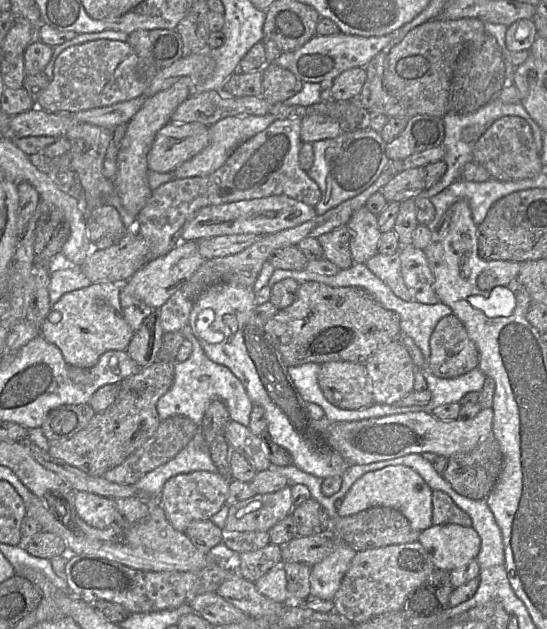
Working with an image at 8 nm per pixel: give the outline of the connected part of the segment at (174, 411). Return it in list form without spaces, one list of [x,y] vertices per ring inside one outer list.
[[[189,323],[180,332],[192,343],[192,352],[185,361],[174,365],[173,384],[156,405],[159,419],[162,421],[174,415],[182,415],[200,426],[208,404],[212,399],[220,399],[226,405],[230,420],[248,427],[254,403],[242,382],[229,368],[213,362],[206,356]]]

